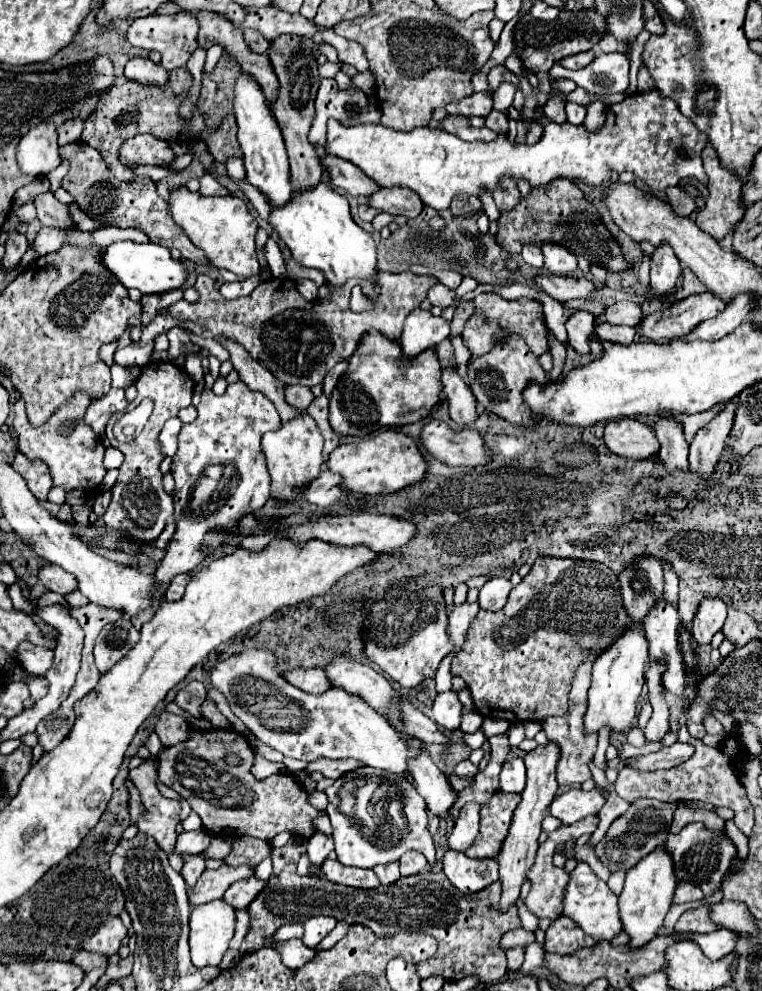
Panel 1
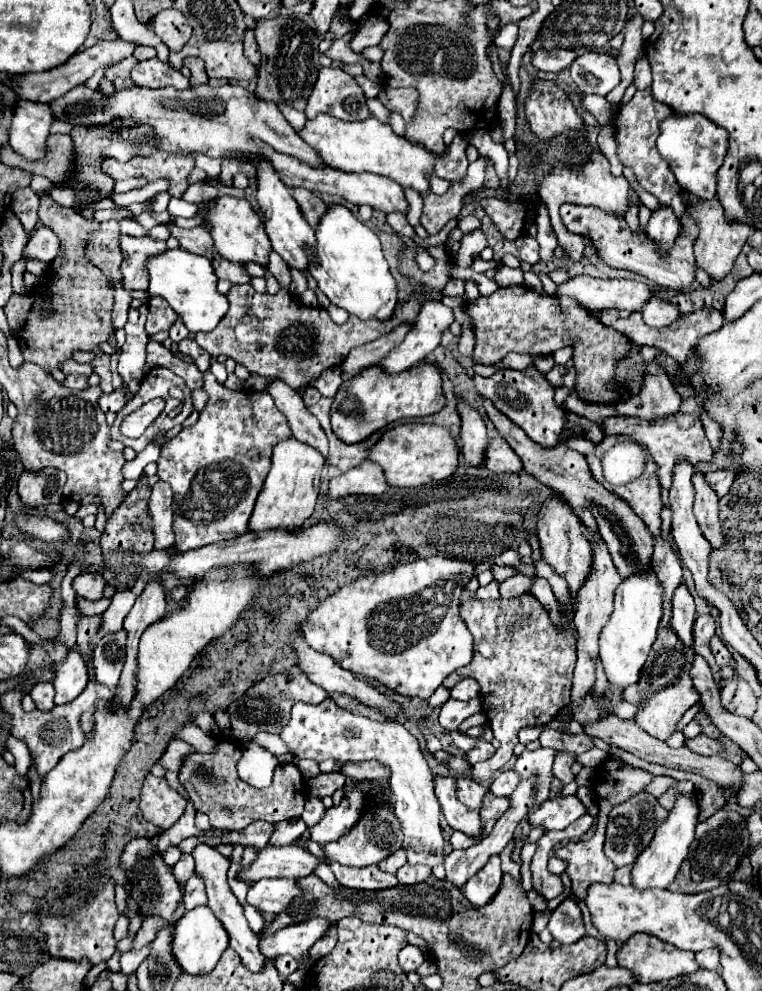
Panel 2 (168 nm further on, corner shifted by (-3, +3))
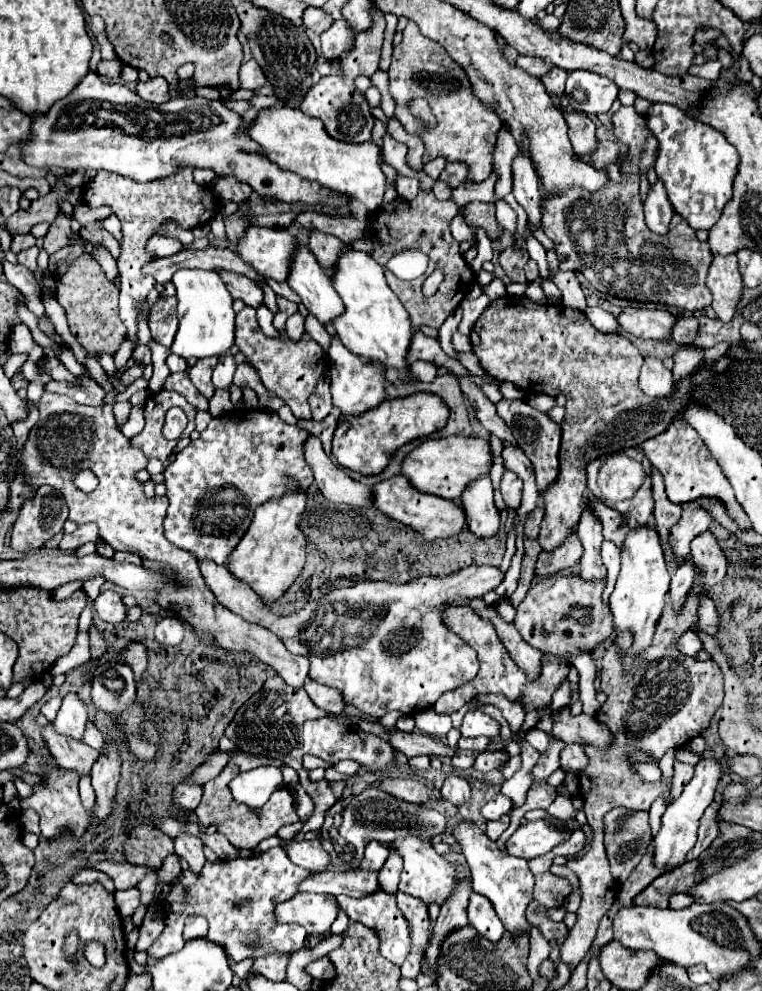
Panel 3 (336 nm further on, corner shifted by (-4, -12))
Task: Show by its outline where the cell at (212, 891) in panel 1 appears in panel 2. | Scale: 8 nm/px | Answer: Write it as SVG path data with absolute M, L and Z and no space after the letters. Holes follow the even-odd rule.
M296 844L282 846L282 848L266 846L260 850L260 856L256 856L256 860L252 864L248 864L248 868L244 868L244 872L240 872L238 880L242 880L242 882L248 882L248 880L256 882L262 878L296 880L296 878L312 874L314 866L320 862L322 860L318 860L310 852L304 852Z

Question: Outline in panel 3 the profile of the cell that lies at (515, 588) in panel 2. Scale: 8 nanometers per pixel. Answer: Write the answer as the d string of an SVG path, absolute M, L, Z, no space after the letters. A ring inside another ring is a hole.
M575 573L549 575L539 579L517 607L515 627L531 647L541 653L569 657L579 653L591 653L599 643L613 635L613 615L603 601L605 579L585 581Z

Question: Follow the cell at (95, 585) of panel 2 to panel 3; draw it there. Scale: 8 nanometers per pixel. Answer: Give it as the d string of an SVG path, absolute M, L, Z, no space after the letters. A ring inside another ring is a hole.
M105 591L103 595L99 595L95 599L95 609L103 621L113 623L113 625L123 623L127 617L127 609L125 609L121 595L117 591Z

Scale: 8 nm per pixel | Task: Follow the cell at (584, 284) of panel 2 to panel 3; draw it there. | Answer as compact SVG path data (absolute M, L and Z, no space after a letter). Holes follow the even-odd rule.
M625 309L617 323L631 335L653 341L671 341L671 329L677 319L663 309Z

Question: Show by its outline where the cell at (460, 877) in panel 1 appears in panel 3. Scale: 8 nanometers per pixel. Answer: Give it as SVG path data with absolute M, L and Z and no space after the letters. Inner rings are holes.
M471 893L469 899L469 923L489 941L499 941L505 935L505 927L497 919L497 913L493 911L493 905L483 895Z

